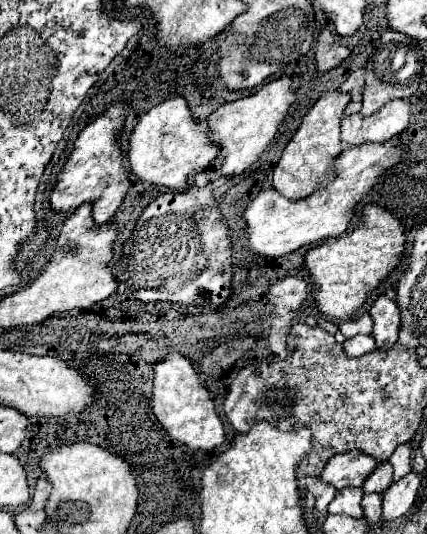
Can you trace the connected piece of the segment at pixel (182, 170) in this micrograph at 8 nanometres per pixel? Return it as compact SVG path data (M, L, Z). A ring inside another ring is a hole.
M169 98L159 106L153 106L137 122L129 138L129 170L137 180L145 184L165 186L169 190L185 190L191 174L209 168L217 156L217 146L209 144L207 132L201 132L191 116L191 110L183 98Z

